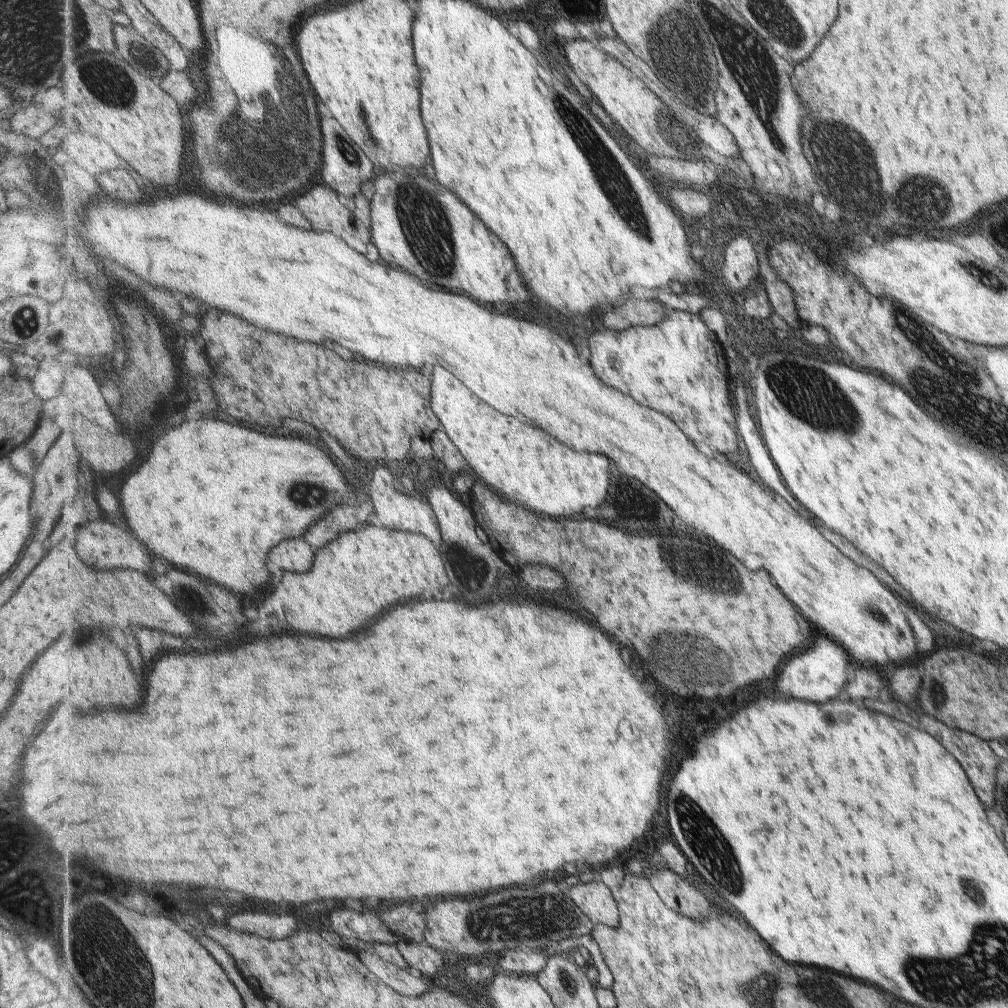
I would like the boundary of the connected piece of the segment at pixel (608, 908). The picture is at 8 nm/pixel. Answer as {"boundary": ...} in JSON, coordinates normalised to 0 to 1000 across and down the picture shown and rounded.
{"boundary":[[[595,871],[585,876],[572,877],[565,881],[568,895],[591,918],[602,918],[612,921],[615,918],[614,889]]]}

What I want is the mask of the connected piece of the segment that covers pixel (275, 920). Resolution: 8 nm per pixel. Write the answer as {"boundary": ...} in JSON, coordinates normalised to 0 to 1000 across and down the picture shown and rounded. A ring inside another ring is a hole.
{"boundary":[[[239,905],[229,909],[229,919],[261,931],[287,931],[295,923],[295,911],[289,907],[263,907],[263,905]]]}

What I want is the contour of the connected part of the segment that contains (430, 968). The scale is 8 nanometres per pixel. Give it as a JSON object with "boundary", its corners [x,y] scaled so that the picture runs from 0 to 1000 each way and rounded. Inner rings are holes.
{"boundary":[[[398,932],[394,938],[407,958],[417,962],[419,968],[425,972],[430,970],[434,966],[434,961],[441,956],[438,943],[424,935],[413,936]]]}

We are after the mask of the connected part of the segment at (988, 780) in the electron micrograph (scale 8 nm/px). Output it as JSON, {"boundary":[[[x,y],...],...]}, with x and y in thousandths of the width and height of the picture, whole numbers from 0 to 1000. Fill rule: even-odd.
{"boundary":[[[870,692],[868,694],[862,693],[854,698],[858,698],[860,702],[868,704],[868,706],[876,706],[880,710],[888,710],[888,712],[894,712],[896,716],[904,718],[906,722],[912,722],[916,726],[920,726],[922,730],[928,730],[928,734],[932,734],[932,738],[936,738],[936,742],[939,742],[939,746],[943,746],[947,750],[947,754],[951,754],[951,758],[955,758],[955,764],[959,766],[959,770],[963,770],[963,778],[967,778],[967,786],[971,786],[971,794],[975,794],[975,798],[979,799],[979,802],[985,803],[987,800],[987,787],[989,782],[987,776],[988,766],[990,765],[990,758],[992,752],[989,751],[981,742],[981,738],[978,734],[971,732],[963,726],[954,725],[952,723],[946,723],[936,718],[935,715],[926,712],[922,712],[918,707],[910,708],[906,702],[898,702],[892,704],[892,696],[886,696],[886,692]],[[894,708],[894,710],[892,710]]]}

